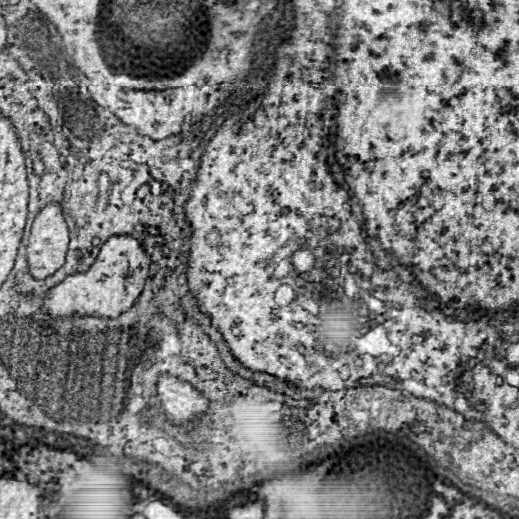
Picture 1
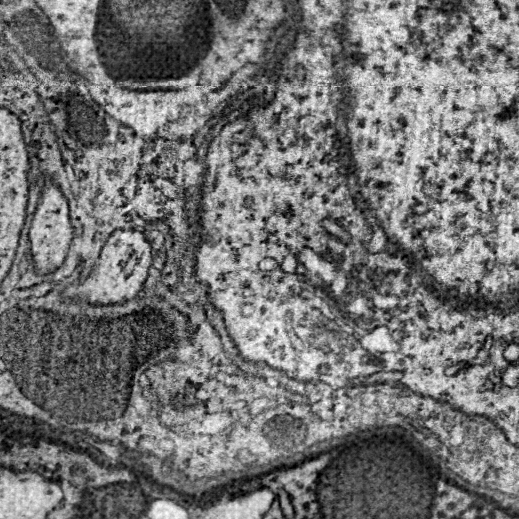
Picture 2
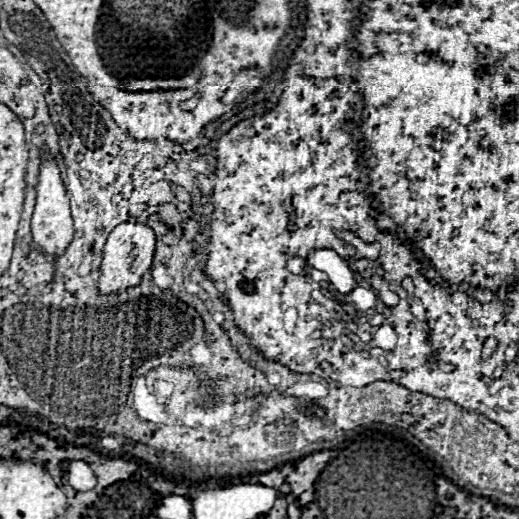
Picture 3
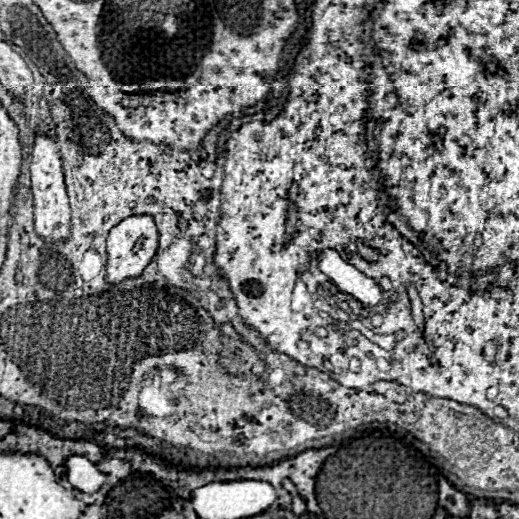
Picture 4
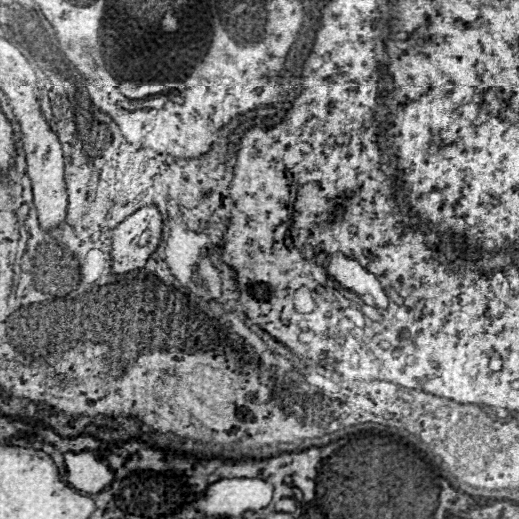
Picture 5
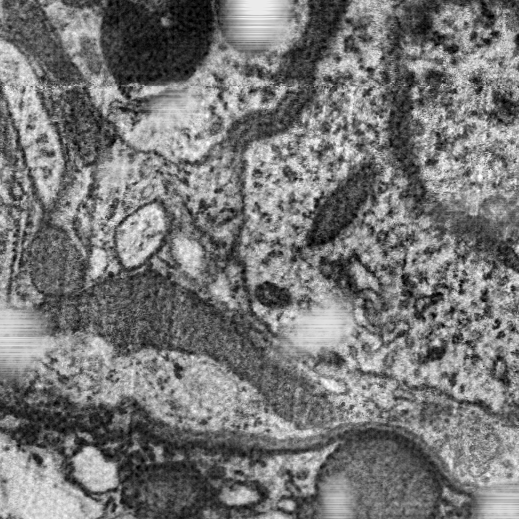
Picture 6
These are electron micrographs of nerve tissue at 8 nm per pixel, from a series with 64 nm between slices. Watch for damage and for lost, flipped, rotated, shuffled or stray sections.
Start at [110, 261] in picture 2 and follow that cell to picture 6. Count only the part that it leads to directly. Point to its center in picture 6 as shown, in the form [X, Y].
[138, 239]

